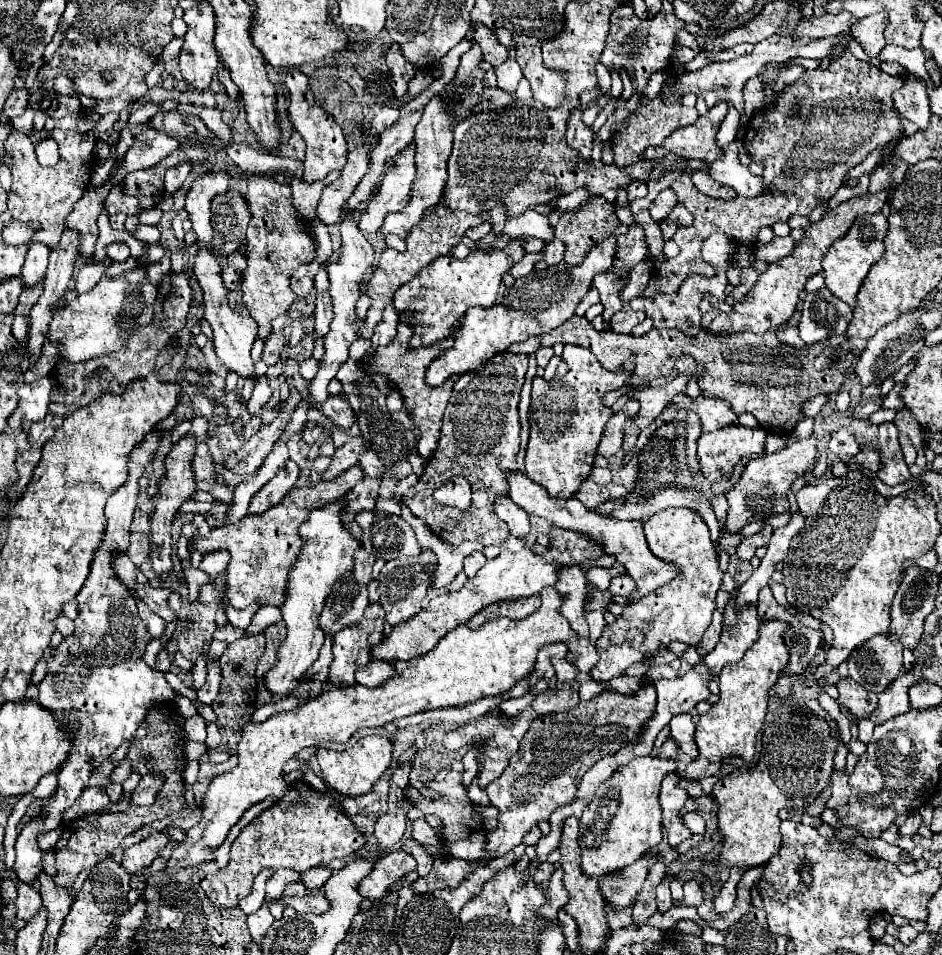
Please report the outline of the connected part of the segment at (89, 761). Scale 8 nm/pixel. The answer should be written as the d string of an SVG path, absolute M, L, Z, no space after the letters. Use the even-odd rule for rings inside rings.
M151 432L151 436L145 438L145 442L131 452L129 478L107 500L105 540L97 550L89 580L85 580L81 592L77 594L79 616L75 620L75 634L69 636L69 640L63 640L59 648L51 650L51 654L47 656L47 676L39 684L37 702L45 710L53 712L59 724L65 724L67 718L69 722L75 720L79 728L71 738L69 756L57 774L59 786L55 790L55 796L35 820L23 826L15 842L17 860L13 868L19 880L27 884L31 884L43 870L43 850L37 846L37 836L63 826L63 814L81 796L83 788L89 784L91 772L103 760L107 760L125 738L131 738L135 734L139 722L143 722L153 702L169 702L169 694L175 694L163 674L145 664L145 648L153 638L137 614L135 598L117 578L111 566L113 556L129 548L129 526L133 520L133 510L137 506L139 478L151 464L157 446L159 432Z

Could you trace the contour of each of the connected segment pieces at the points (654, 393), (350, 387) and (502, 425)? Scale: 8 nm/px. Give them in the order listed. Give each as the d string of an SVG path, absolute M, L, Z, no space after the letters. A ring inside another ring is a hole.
M677 374L665 386L649 386L643 390L629 390L629 396L641 404L641 410L635 420L637 428L649 426L663 412L663 408L673 400L673 396L685 392L687 380L689 378L685 374Z
M349 358L337 372L337 380L343 384L343 392L345 392L345 398L349 400L355 416L357 416L357 422L359 422L359 430L361 430L361 436L365 440L365 454L361 454L361 460L359 460L359 466L363 470L363 480L347 494L347 508L345 512L341 514L341 520L345 522L347 530L353 534L353 536L361 536L361 528L357 526L357 522L353 520L353 516L361 510L373 510L375 508L375 502L377 502L377 490L379 490L379 484L381 484L381 478L383 474L399 460L405 460L407 456L411 454L417 454L417 440L419 440L419 428L415 428L413 420L395 420L385 404L385 394L379 390L379 388L373 388L373 386L363 386L363 382L367 382L367 374L359 368L359 360L353 360Z
M503 352L503 354L497 354L493 360L489 360L489 364L483 364L481 370L467 372L453 384L453 398L449 398L449 404L445 408L439 444L433 456L427 460L427 466L423 474L419 476L419 482L413 488L409 488L409 492L403 496L403 504L409 506L411 514L423 520L431 528L431 532L439 536L443 542L463 544L467 540L473 540L473 542L481 542L483 546L489 546L489 544L499 546L509 536L507 524L501 522L497 514L493 512L493 500L497 496L509 496L507 476L511 472L517 472L515 456L519 452L519 430L521 430L517 408L519 408L519 394L521 394L521 386L523 386L527 369L527 354ZM453 476L463 476L471 484L471 490L473 490L471 506L463 512L457 512L451 506L441 506L433 500L433 492L441 488L443 484L447 484Z

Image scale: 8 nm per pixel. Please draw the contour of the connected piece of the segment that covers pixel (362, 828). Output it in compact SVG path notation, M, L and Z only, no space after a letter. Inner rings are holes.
M357 814L351 817L352 822L359 832L363 834L373 834L375 821L362 815Z

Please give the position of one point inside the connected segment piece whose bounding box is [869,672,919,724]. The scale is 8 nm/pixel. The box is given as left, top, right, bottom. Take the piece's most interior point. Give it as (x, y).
(893, 702)

